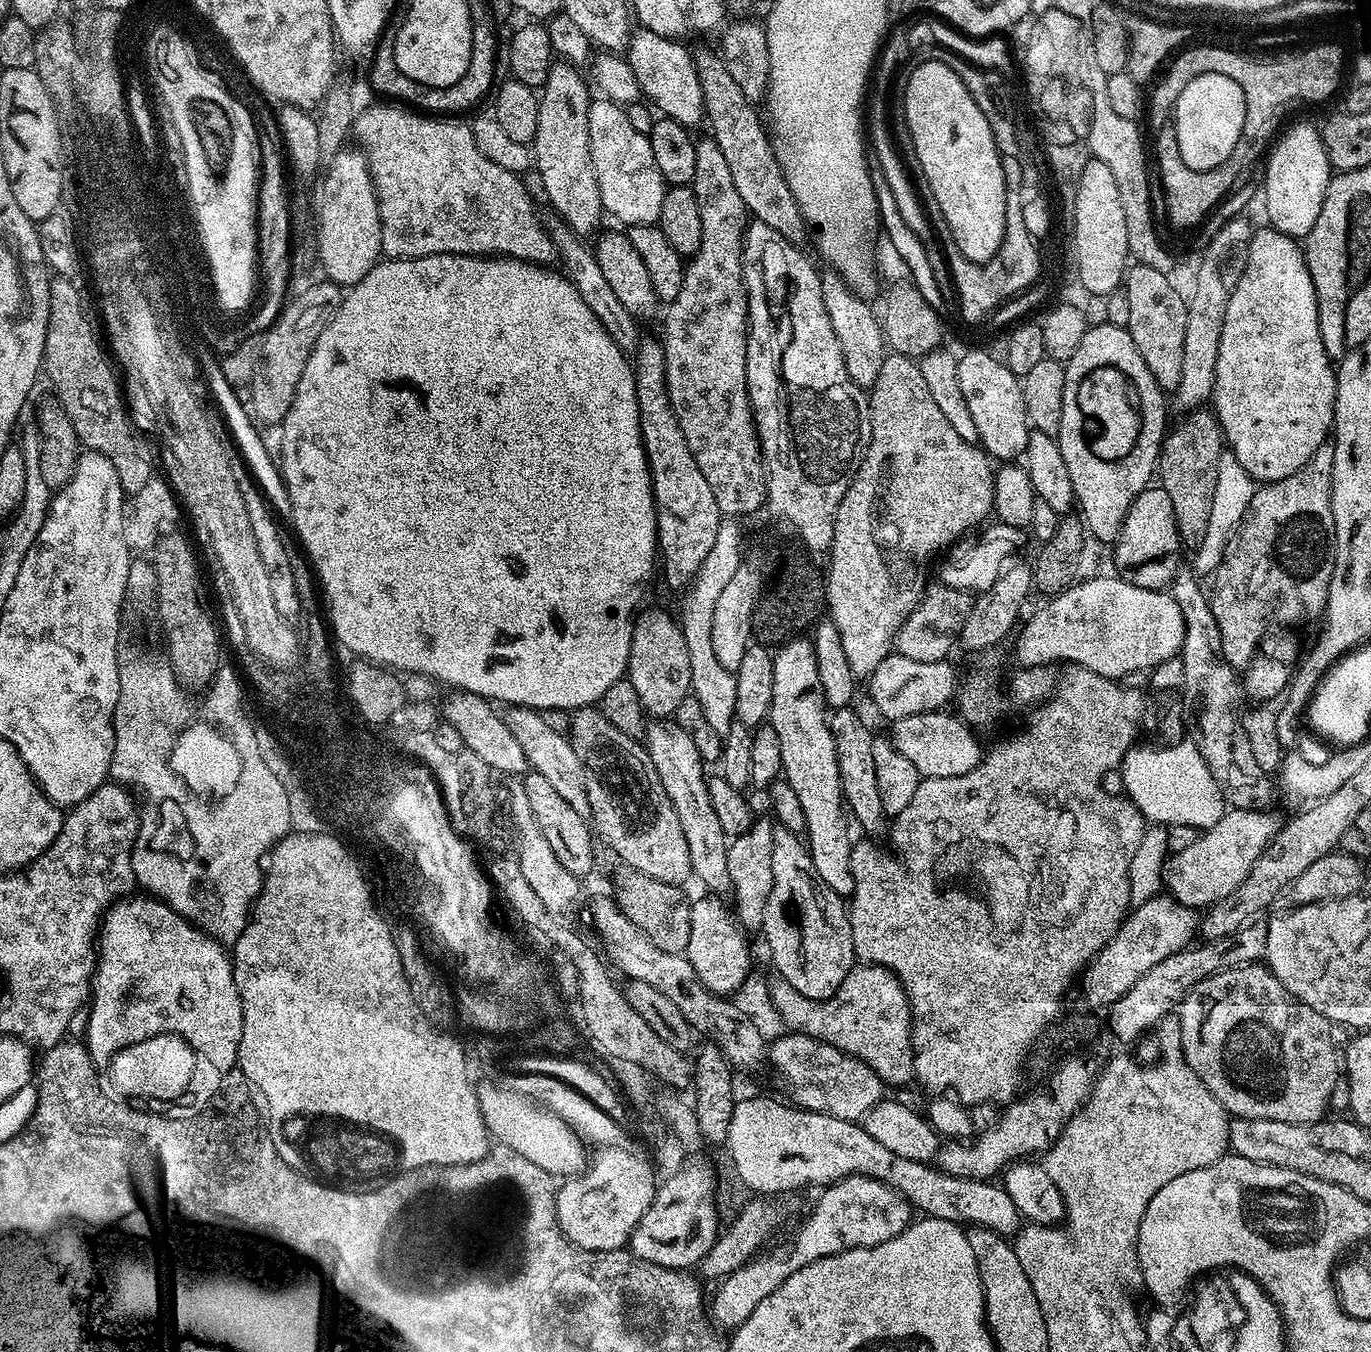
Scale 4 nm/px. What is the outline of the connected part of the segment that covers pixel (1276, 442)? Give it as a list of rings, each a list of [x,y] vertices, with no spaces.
[[[1264,226],[1261,232],[1260,229],[1253,231],[1244,273],[1229,291],[1210,404],[1220,421],[1220,431],[1227,447],[1234,458],[1242,462],[1242,470],[1257,482],[1281,480],[1306,466],[1314,450],[1318,450],[1333,431],[1336,368],[1322,346],[1314,282],[1301,245],[1277,228]]]

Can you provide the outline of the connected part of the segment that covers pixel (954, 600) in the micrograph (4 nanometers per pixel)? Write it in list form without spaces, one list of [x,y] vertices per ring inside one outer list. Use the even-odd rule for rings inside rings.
[[[939,582],[929,583],[924,589],[924,597],[920,599],[918,606],[910,614],[910,618],[900,627],[896,635],[895,651],[906,658],[914,658],[914,662],[938,662],[939,660],[948,660],[950,656],[948,651],[950,651],[952,647],[954,649],[957,647],[960,631],[972,609],[972,601],[973,597],[962,590],[951,588]]]

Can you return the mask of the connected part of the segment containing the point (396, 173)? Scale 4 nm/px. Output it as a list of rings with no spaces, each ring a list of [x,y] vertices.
[[[376,102],[373,108],[368,108],[364,113],[362,111],[355,117],[354,121],[354,138],[356,136],[355,143],[359,145],[365,156],[368,157],[368,169],[372,175],[372,185],[376,191],[376,201],[378,202],[378,214],[380,215],[380,229],[382,230],[382,246],[380,247],[381,253],[389,260],[417,260],[423,256],[433,256],[433,254],[454,254],[455,256],[491,256],[493,254],[498,256],[509,256],[511,260],[526,260],[529,264],[538,264],[541,266],[551,265],[554,257],[557,255],[556,247],[552,245],[552,237],[550,235],[549,229],[546,224],[540,221],[540,216],[536,213],[536,208],[532,205],[532,198],[528,194],[528,188],[523,184],[521,177],[517,173],[511,172],[510,170],[502,170],[502,166],[497,166],[494,162],[490,162],[490,158],[486,158],[486,154],[482,154],[482,150],[478,150],[478,144],[474,142],[474,134],[472,133],[471,123],[465,122],[463,124],[463,119],[460,118],[437,118],[432,114],[421,114],[416,110],[409,110],[404,106],[397,106],[392,102]]]

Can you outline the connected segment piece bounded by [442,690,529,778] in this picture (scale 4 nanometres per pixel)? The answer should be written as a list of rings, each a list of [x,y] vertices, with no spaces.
[[[459,690],[447,693],[449,696],[442,706],[442,720],[456,731],[456,736],[461,740],[463,747],[482,758],[482,762],[489,765],[493,773],[505,772],[505,777],[520,778],[529,771],[526,754],[522,754],[522,746],[510,734],[510,728],[506,726],[503,715],[489,701],[484,700],[478,694],[470,694]]]

